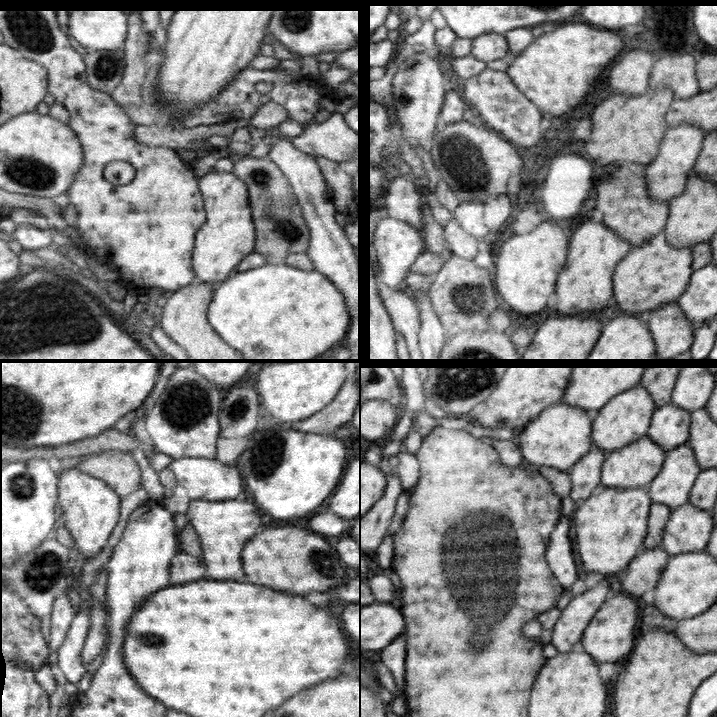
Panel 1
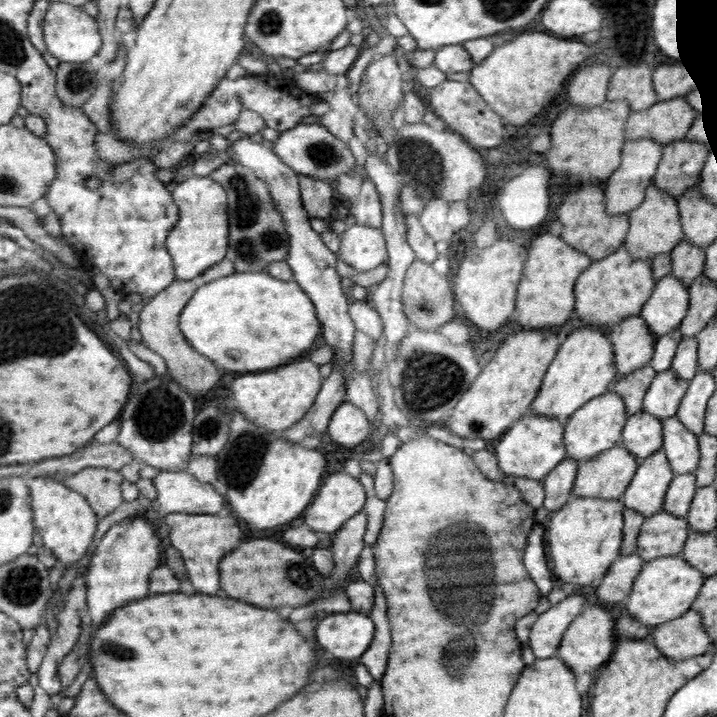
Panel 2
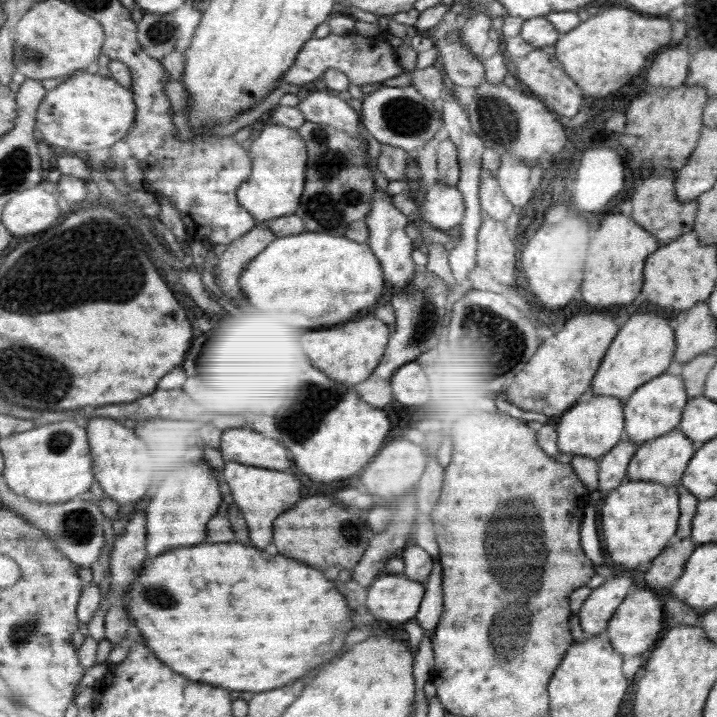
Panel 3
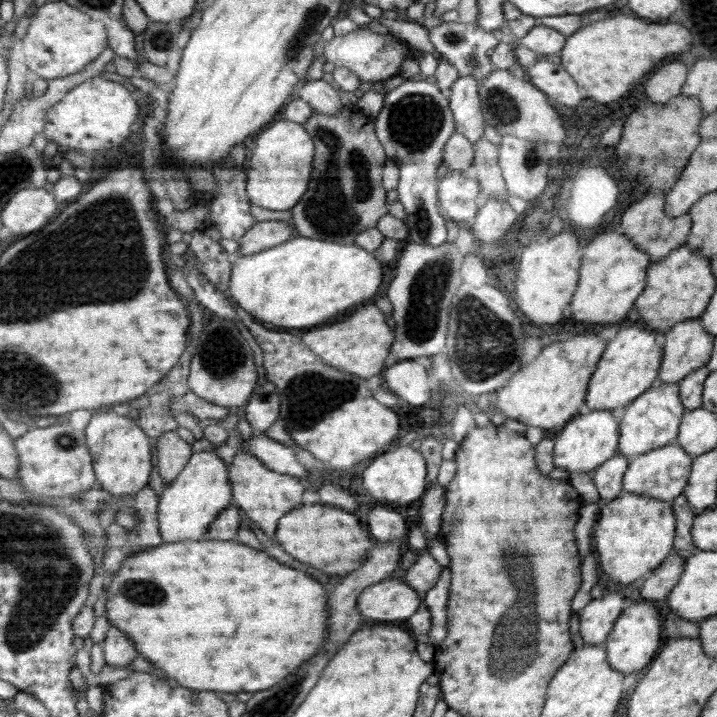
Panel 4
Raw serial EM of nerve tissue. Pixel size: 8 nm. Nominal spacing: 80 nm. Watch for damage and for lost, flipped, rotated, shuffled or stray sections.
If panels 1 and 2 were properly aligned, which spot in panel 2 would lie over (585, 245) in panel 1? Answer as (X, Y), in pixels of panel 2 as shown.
(547, 251)

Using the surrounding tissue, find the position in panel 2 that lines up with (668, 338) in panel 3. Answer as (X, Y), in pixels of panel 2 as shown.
(602, 361)

